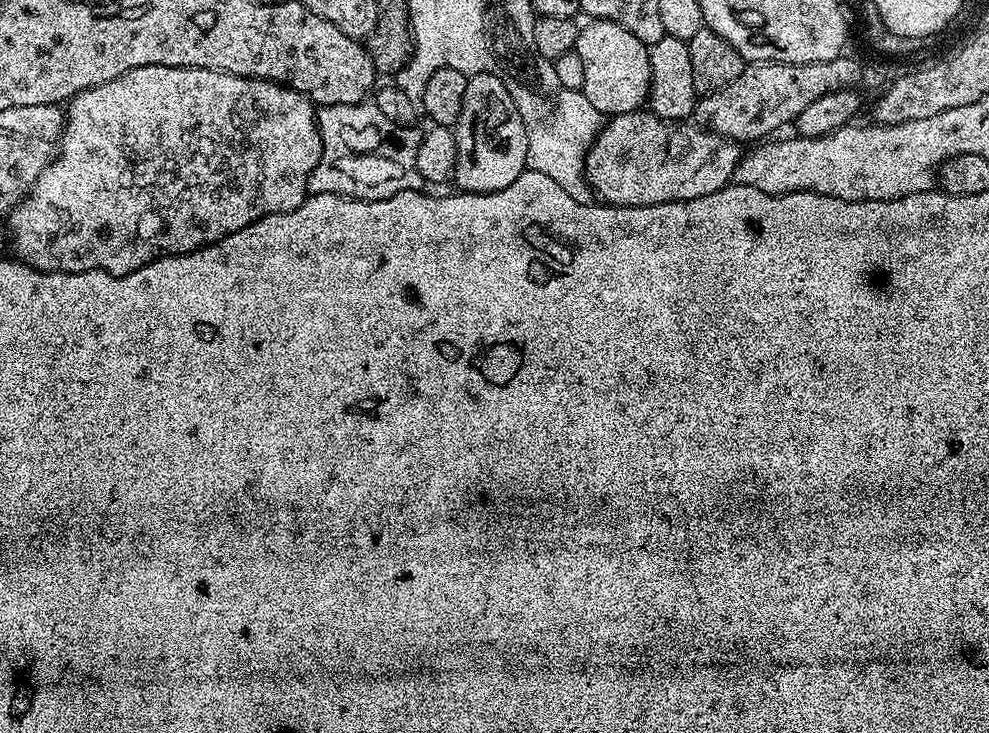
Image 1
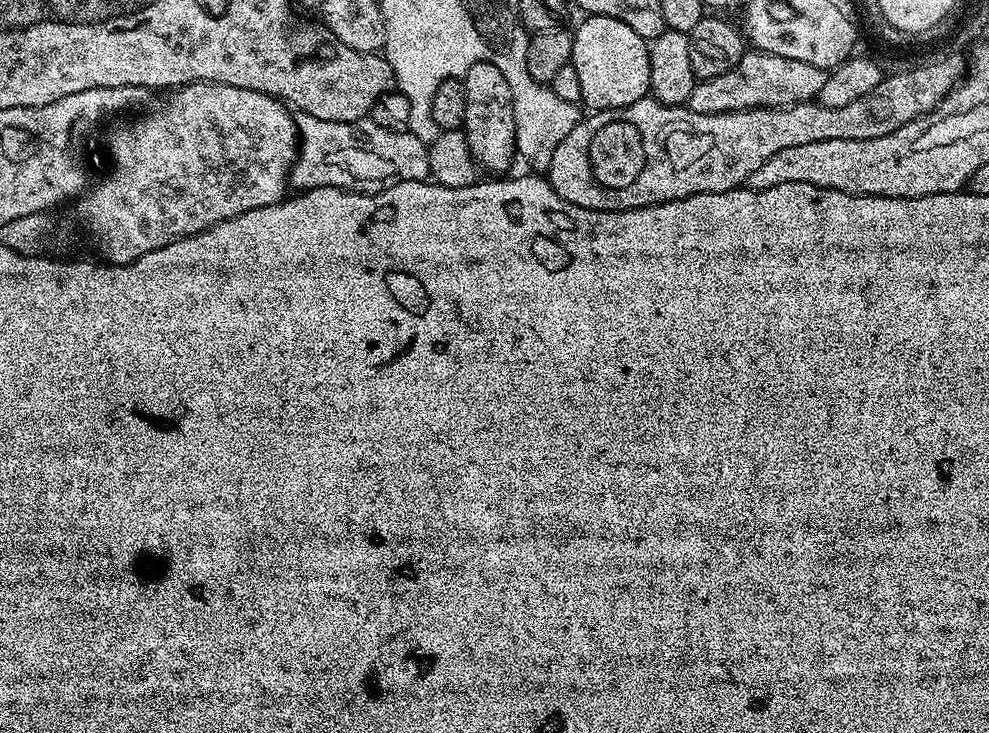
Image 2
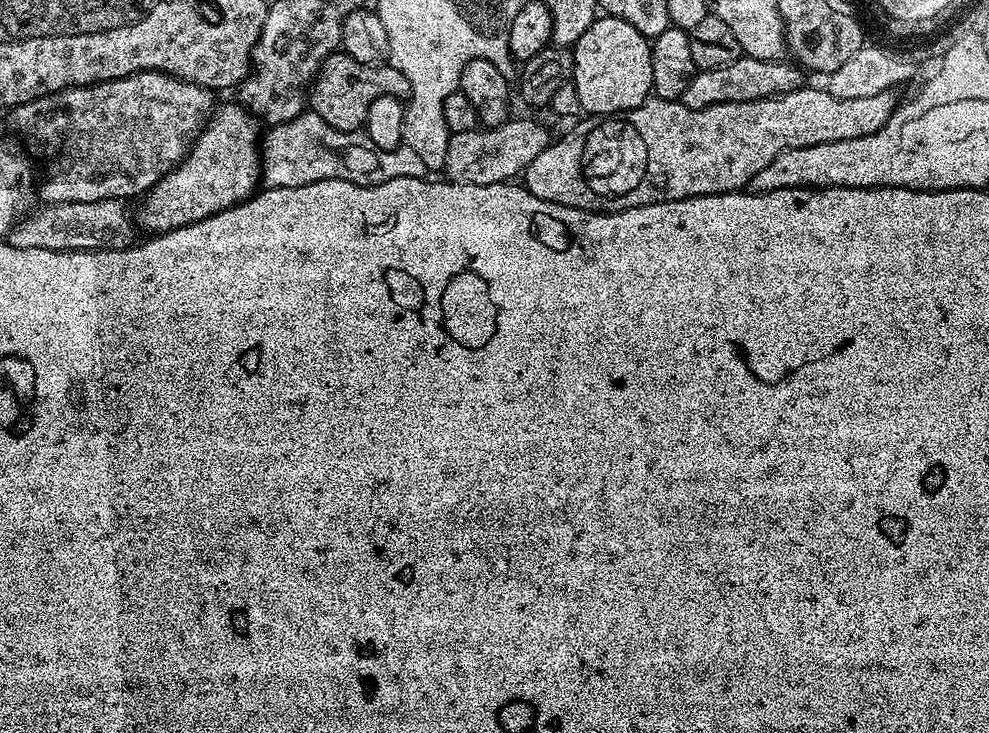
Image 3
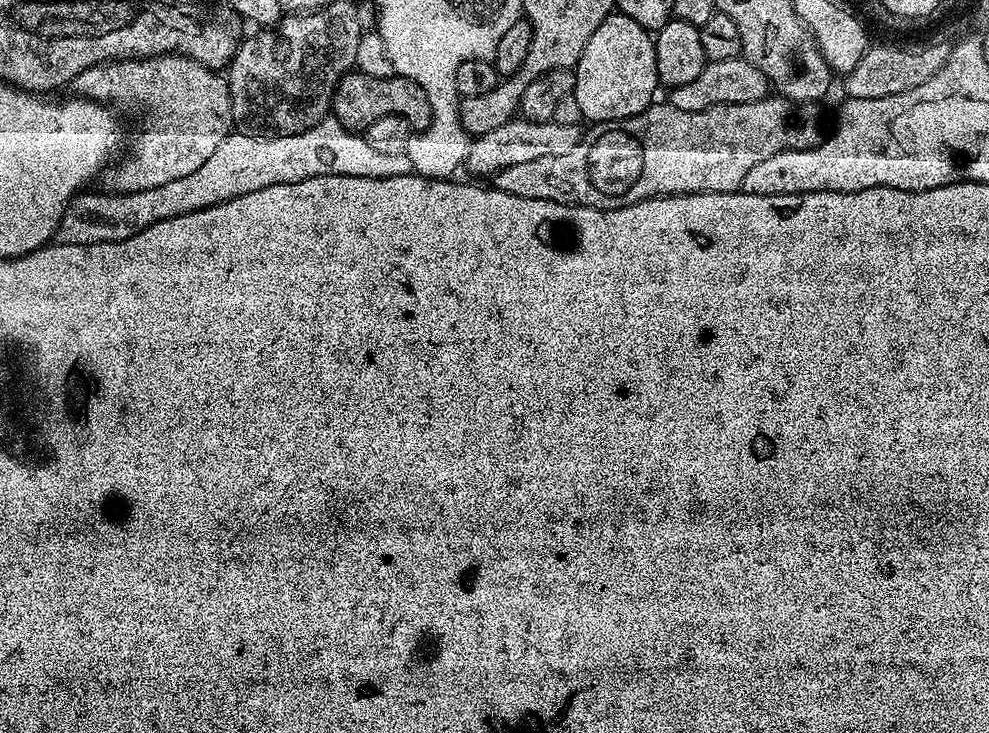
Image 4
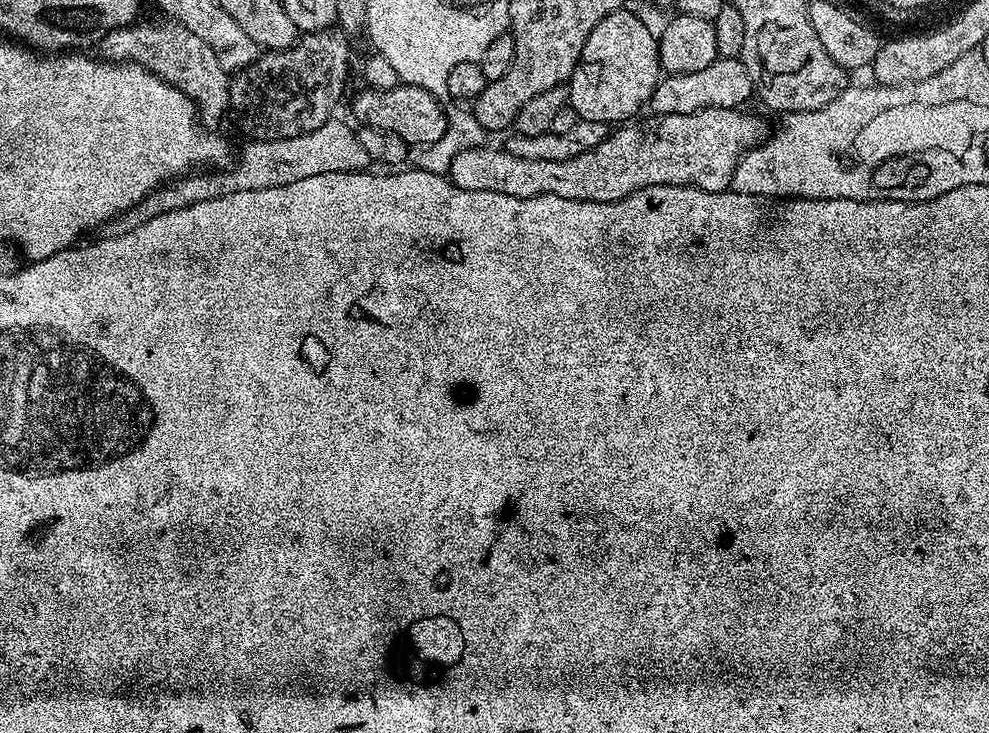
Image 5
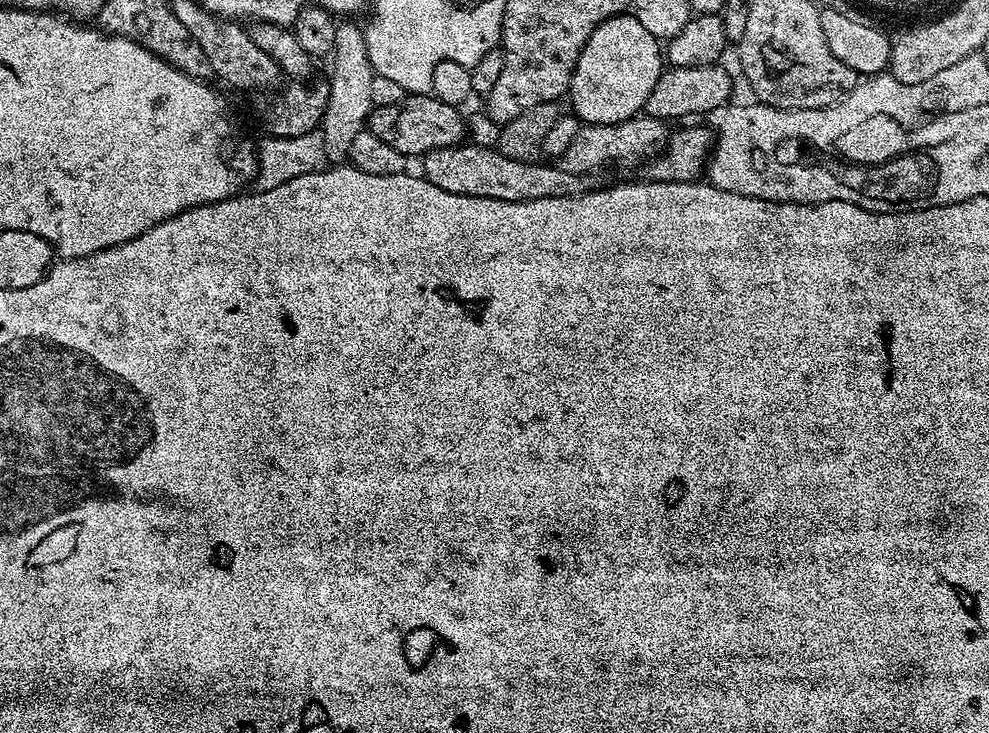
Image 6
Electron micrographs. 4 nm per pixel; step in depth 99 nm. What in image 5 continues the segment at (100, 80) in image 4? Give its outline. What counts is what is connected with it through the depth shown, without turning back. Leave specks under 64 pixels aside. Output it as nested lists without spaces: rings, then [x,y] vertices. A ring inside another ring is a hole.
[[[133,22],[125,28],[115,28],[107,32],[102,41],[103,55],[113,62],[127,62],[137,64],[148,72],[153,72],[168,84],[173,84],[178,90],[182,90],[196,104],[196,111],[203,123],[208,126],[216,126],[216,123],[224,116],[224,111],[229,111],[228,85],[230,83],[229,73],[219,65],[218,58],[214,58],[214,50],[198,38],[198,34],[190,34],[182,25],[175,22],[164,22],[168,24],[140,24]]]

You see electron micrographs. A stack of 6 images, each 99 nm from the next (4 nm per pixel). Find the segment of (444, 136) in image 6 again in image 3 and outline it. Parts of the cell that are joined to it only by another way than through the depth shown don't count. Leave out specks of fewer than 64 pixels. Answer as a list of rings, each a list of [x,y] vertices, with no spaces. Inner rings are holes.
[[[337,50],[325,58],[324,64],[310,85],[310,108],[311,111],[318,113],[327,124],[334,126],[334,130],[355,132],[363,129],[366,122],[366,110],[370,110],[370,102],[374,102],[374,98],[379,96],[393,96],[401,102],[407,101],[410,96],[410,82],[406,82],[406,74],[402,74],[387,62],[377,65],[363,64],[350,58],[347,52]]]

